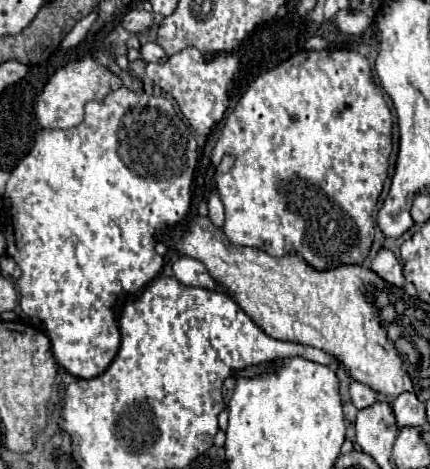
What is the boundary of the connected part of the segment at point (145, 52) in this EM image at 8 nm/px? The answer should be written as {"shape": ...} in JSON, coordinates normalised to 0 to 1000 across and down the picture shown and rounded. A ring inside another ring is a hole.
{"shape":[[[340,92],[340,96],[330,96],[330,100],[326,100],[326,122],[330,122],[335,130],[353,130],[353,134],[381,134],[381,130],[391,126],[386,113],[377,109],[377,100],[363,96],[363,92]]]}

